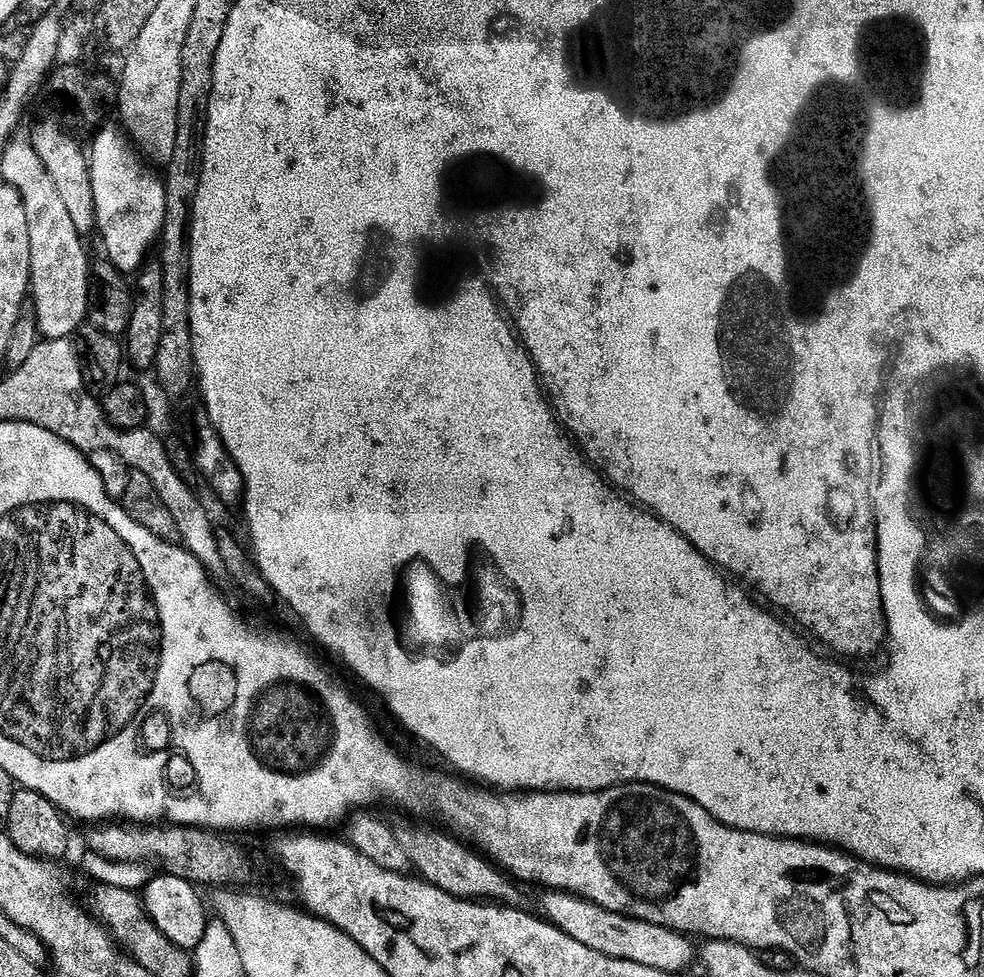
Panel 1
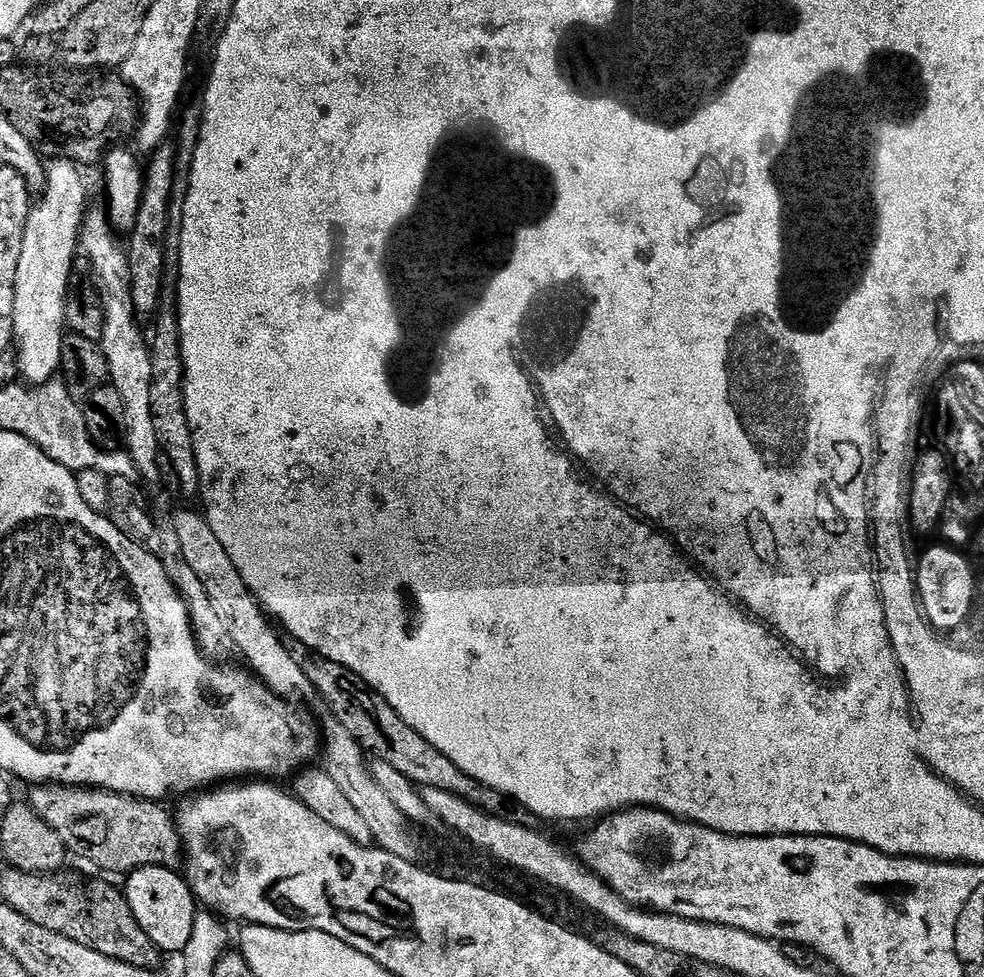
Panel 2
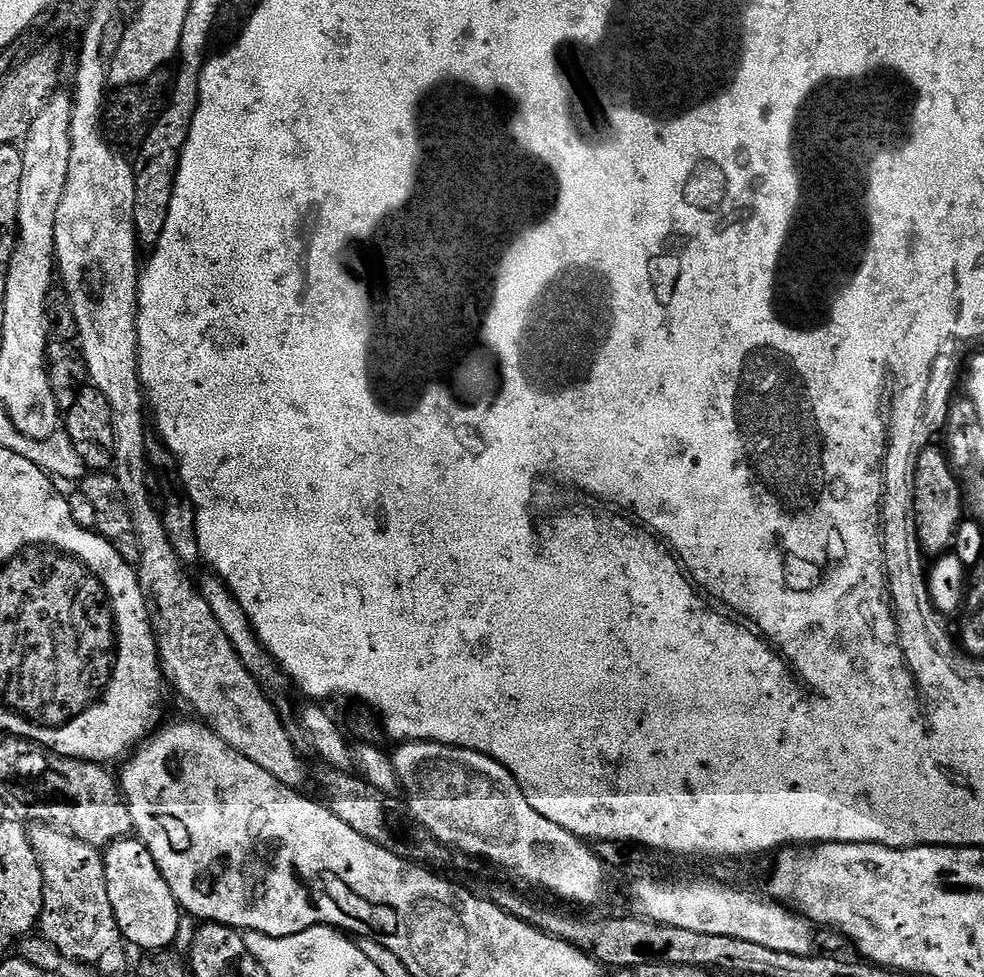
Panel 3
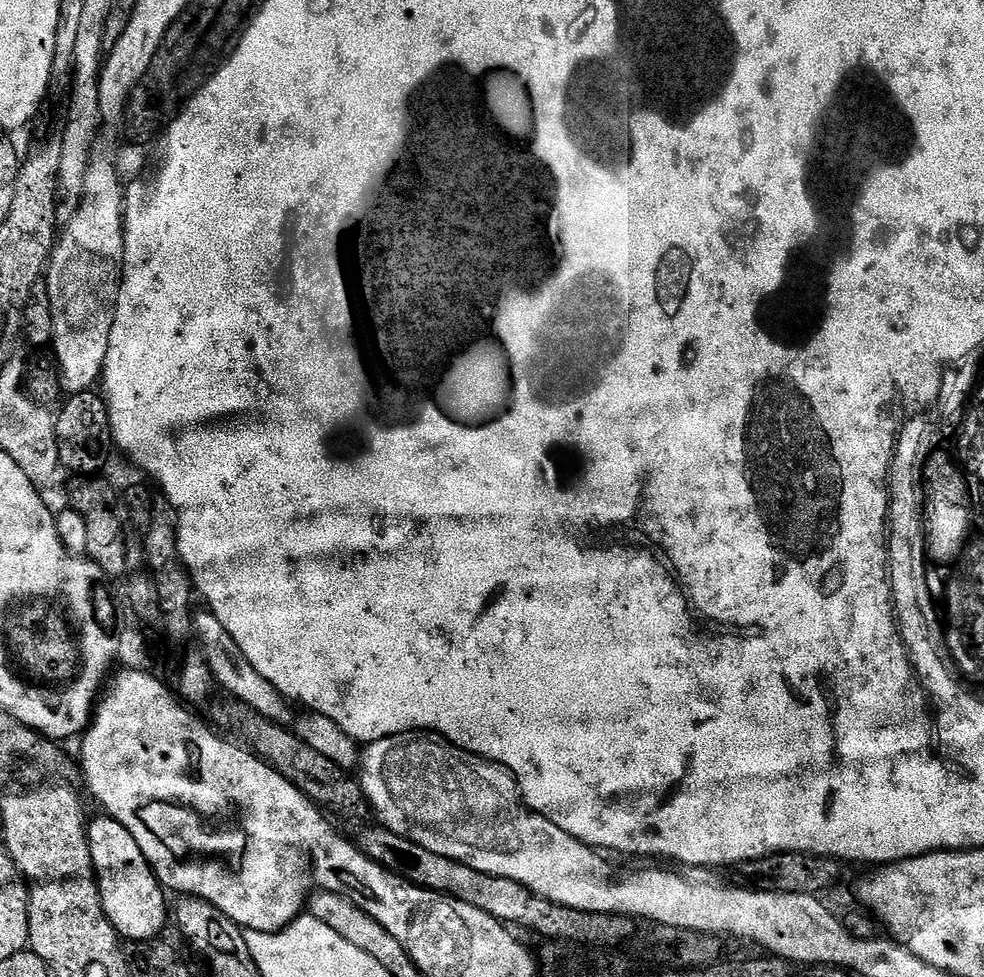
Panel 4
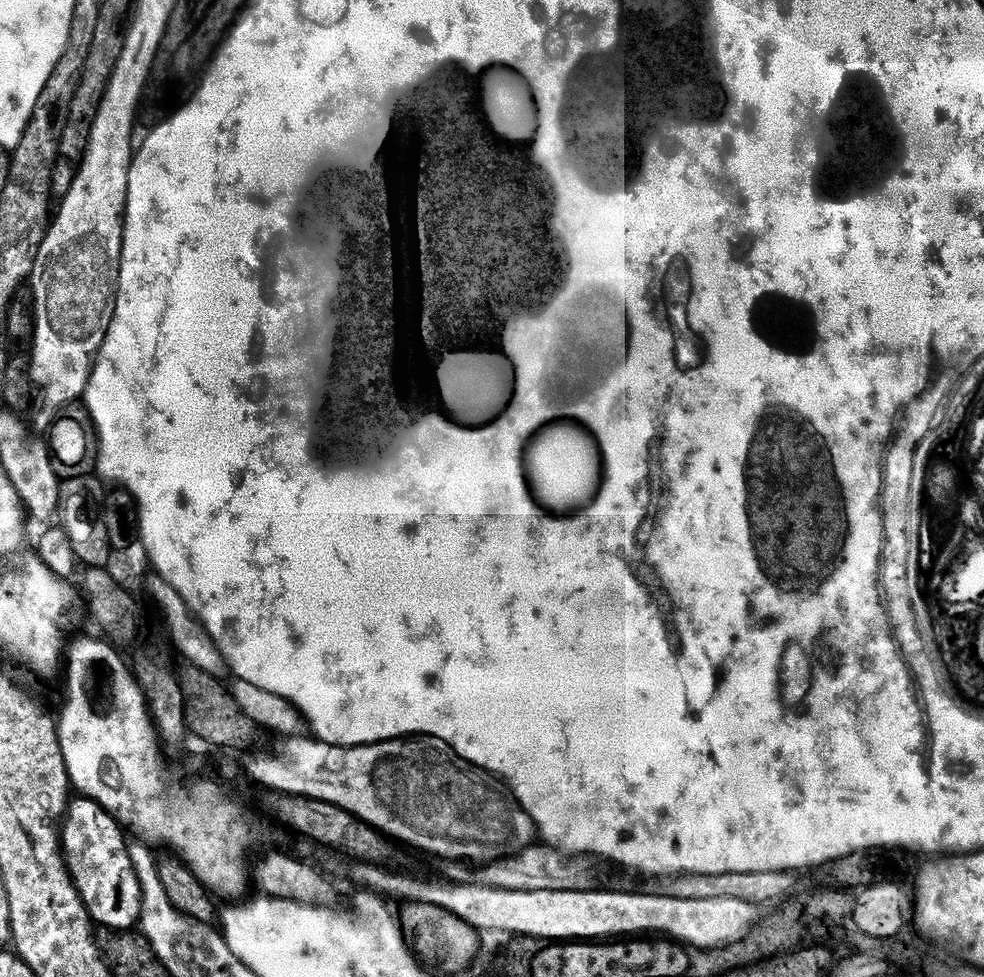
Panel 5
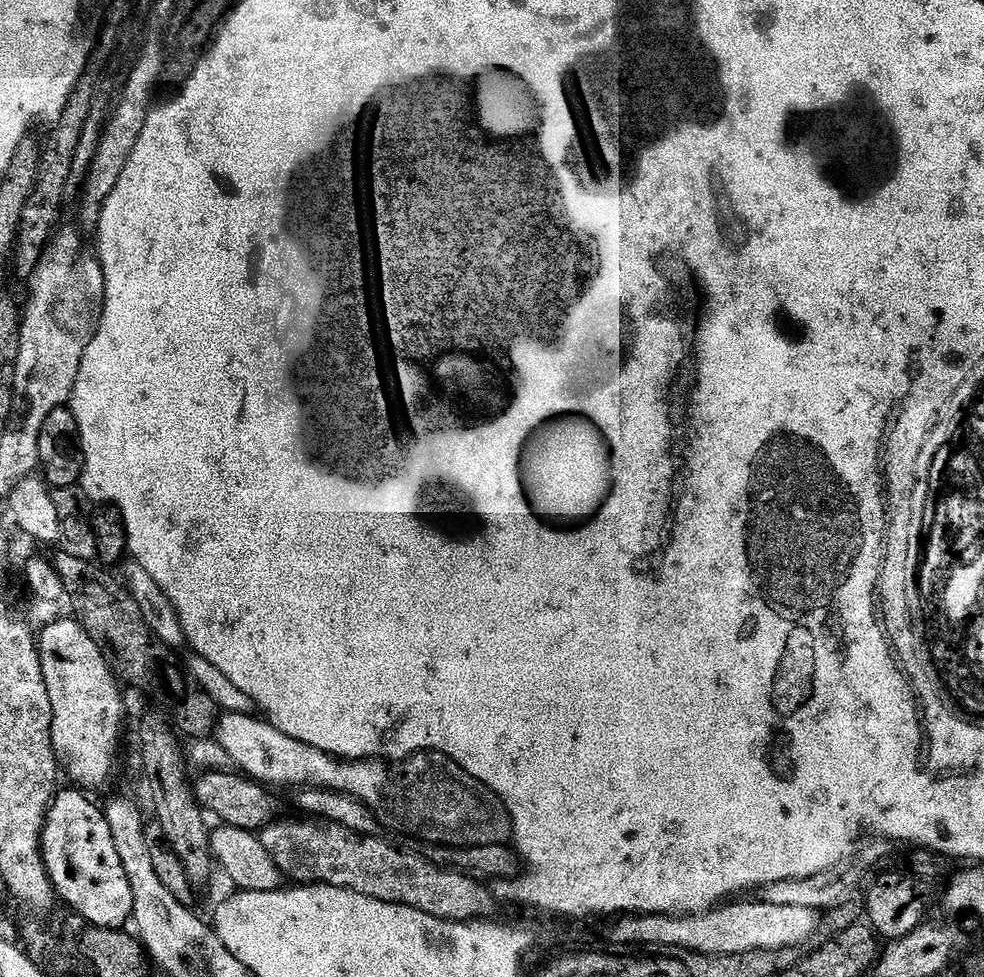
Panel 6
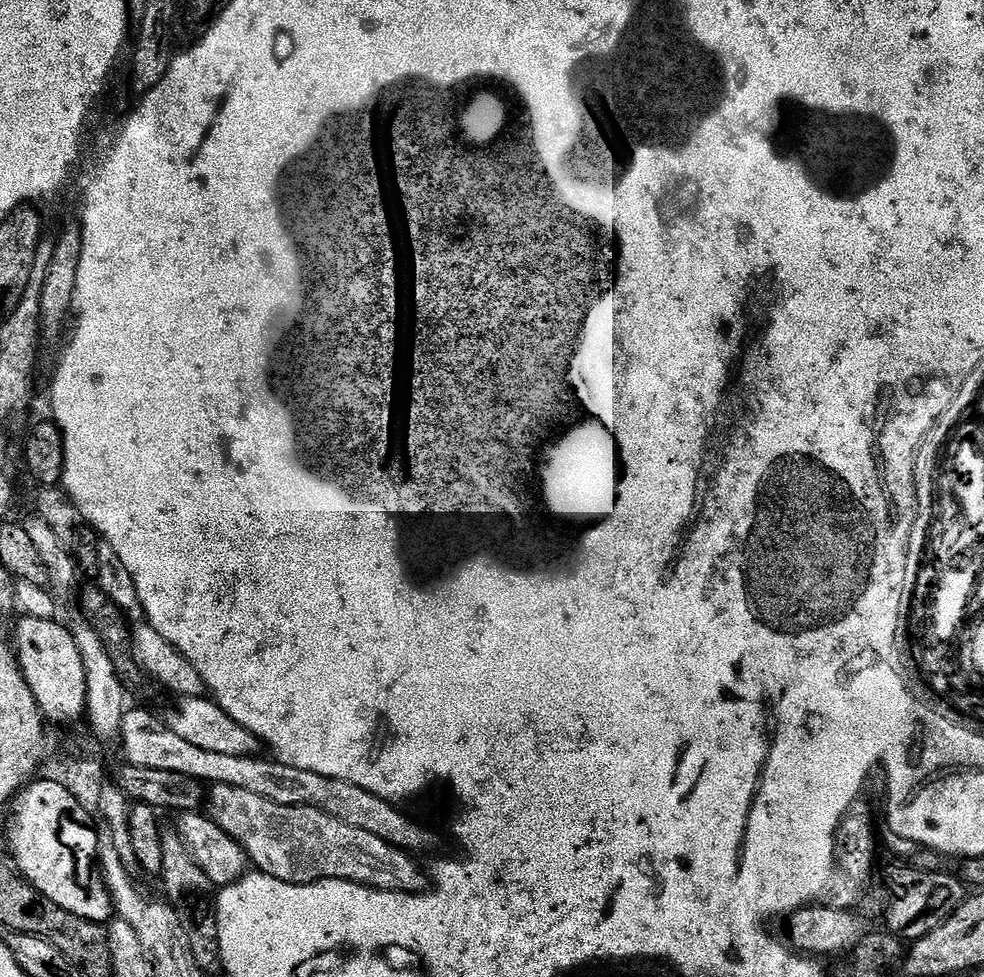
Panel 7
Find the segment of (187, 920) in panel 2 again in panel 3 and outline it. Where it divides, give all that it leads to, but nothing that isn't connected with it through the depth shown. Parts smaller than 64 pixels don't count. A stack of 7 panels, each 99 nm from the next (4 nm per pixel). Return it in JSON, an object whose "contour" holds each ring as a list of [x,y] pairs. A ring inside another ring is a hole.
{"contour":[[[125,838],[109,845],[103,857],[106,890],[110,894],[110,906],[120,927],[120,935],[129,945],[149,948],[147,951],[152,954],[171,949],[176,943],[182,909],[166,878],[162,878],[148,847],[138,838]]]}

